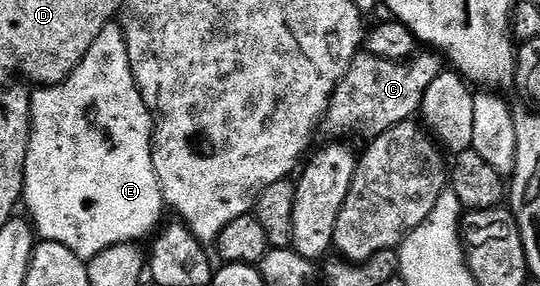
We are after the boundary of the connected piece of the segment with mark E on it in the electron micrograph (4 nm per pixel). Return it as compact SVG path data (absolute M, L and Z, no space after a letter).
M112 22L109 24L100 34L100 38L96 38L96 42L92 42L88 54L82 59L80 66L71 76L67 76L65 80L59 83L42 86L39 92L35 91L33 93L32 99L34 102L34 127L30 134L30 149L28 150L28 158L26 159L24 208L26 204L27 210L30 211L28 213L29 219L32 221L37 235L42 240L60 242L64 246L68 246L76 255L87 262L96 254L100 254L117 244L134 244L135 242L142 242L138 240L144 239L146 235L149 237L159 227L158 219L162 216L162 208L164 209L162 184L158 181L156 166L154 165L156 116L151 112L148 105L146 105L146 100L142 97L142 92L138 89L136 78L132 74L132 62L128 58L125 31L117 23Z

